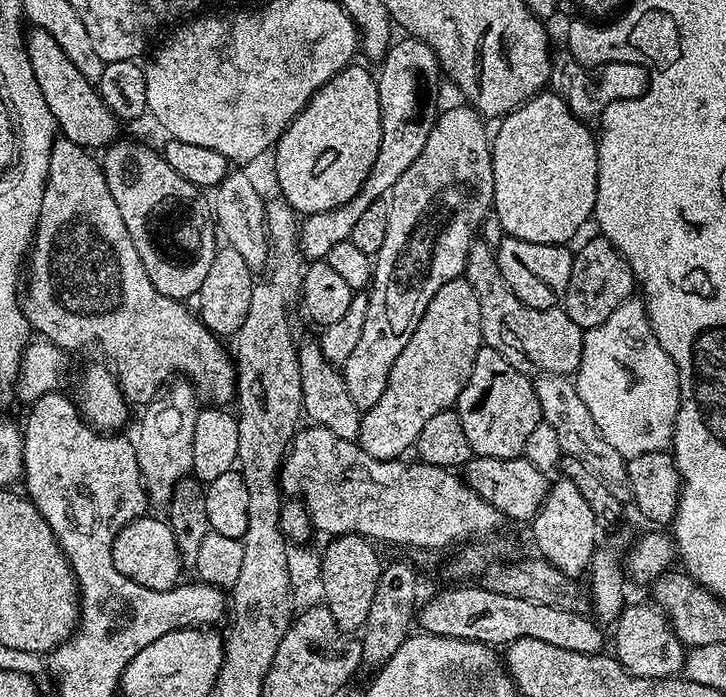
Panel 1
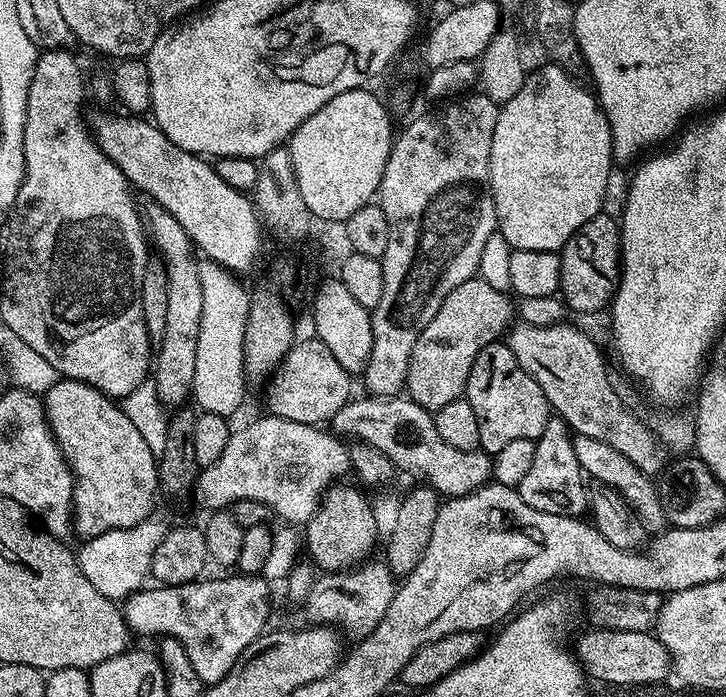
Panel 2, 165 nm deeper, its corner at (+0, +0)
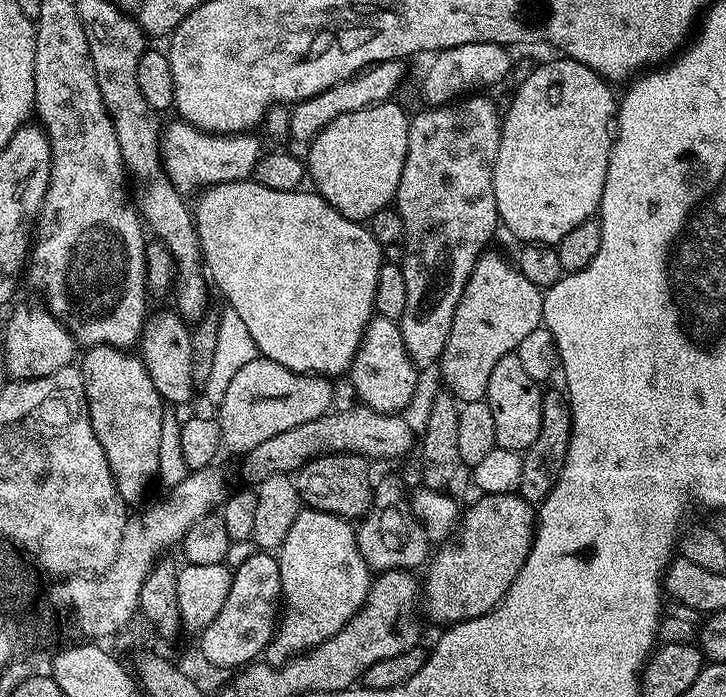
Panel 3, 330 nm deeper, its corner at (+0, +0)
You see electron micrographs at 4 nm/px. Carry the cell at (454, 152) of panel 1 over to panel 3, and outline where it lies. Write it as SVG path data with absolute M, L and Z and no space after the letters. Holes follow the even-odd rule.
M472 94L459 102L425 107L425 112L413 115L408 125L406 162L402 166L402 178L394 201L404 223L402 267L406 278L406 310L402 310L398 323L406 354L410 354L420 370L435 369L439 365L442 350L446 350L446 338L450 338L454 310L462 298L462 290L477 258L491 245L488 243L498 229L492 163L500 145L502 112L496 109L490 97L480 95L484 94Z

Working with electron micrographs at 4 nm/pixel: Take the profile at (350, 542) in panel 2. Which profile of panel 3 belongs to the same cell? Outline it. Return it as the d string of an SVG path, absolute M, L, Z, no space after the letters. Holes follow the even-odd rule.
M333 452L308 460L294 474L301 505L304 508L322 510L326 514L340 516L349 522L359 521L368 513L372 505L374 480L368 477L368 467L370 467L369 461L365 457L357 456L355 452Z

